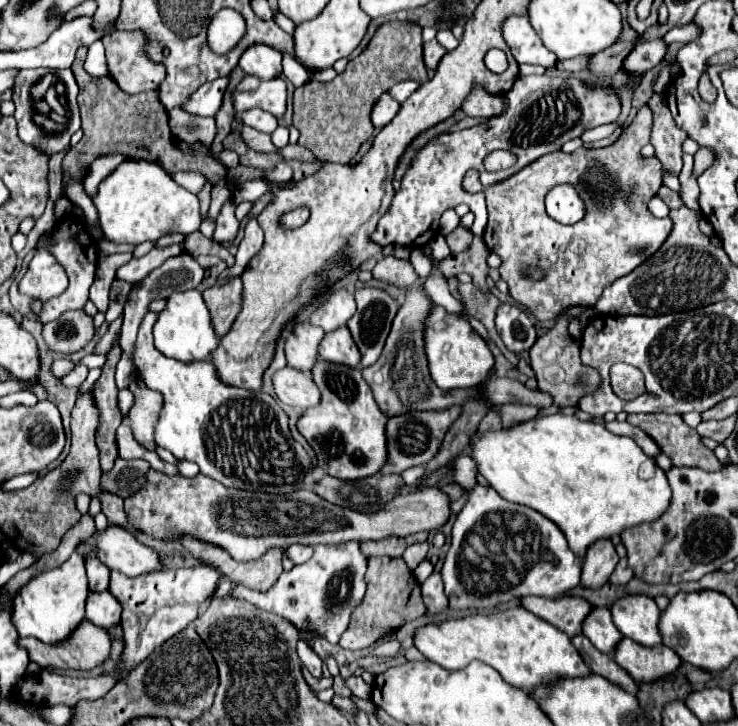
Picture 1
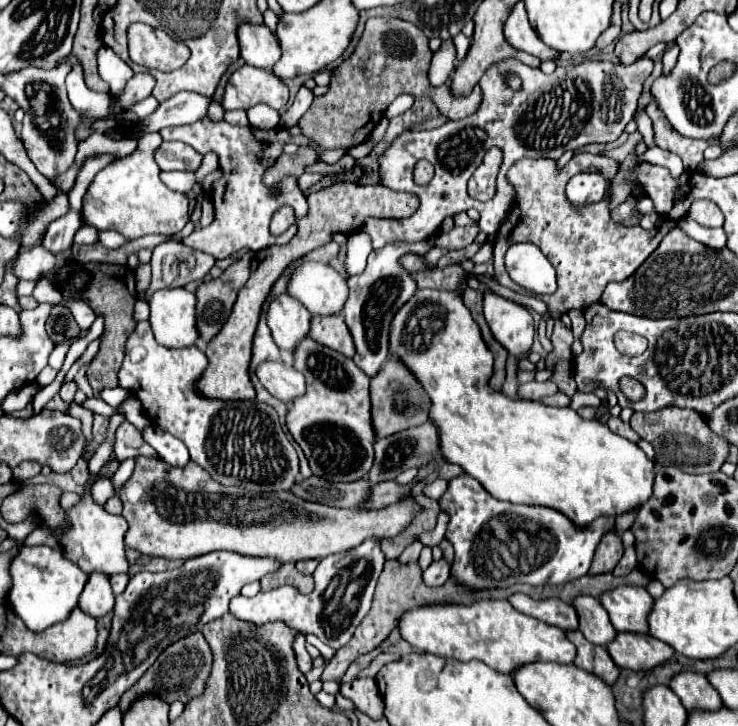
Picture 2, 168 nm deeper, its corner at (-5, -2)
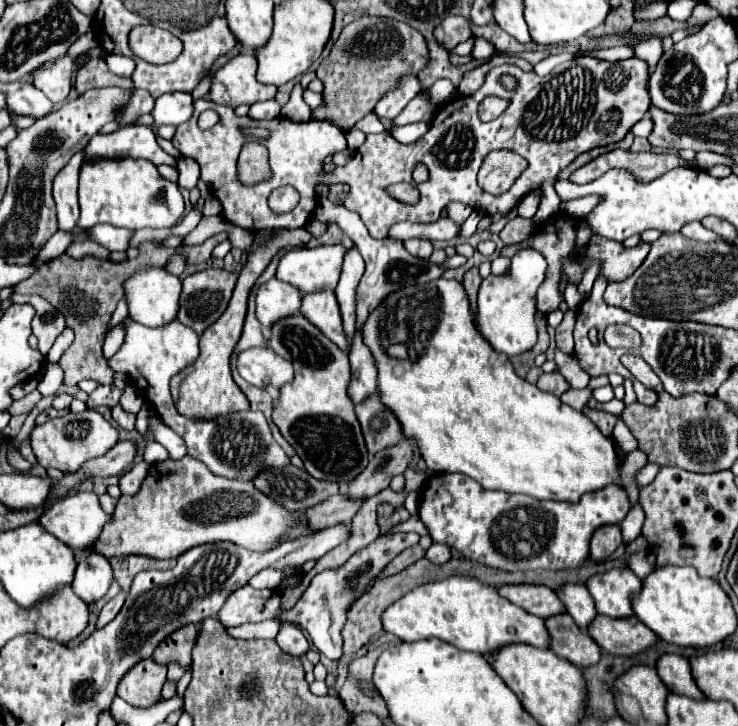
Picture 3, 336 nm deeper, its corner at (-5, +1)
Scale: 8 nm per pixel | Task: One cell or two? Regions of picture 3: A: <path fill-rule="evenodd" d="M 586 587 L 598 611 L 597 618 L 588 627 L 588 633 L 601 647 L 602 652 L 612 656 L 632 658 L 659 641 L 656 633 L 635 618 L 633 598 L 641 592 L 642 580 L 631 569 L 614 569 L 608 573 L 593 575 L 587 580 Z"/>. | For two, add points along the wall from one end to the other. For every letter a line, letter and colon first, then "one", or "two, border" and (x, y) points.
A: two, border (598, 614), (605, 614), (613, 618), (634, 617)

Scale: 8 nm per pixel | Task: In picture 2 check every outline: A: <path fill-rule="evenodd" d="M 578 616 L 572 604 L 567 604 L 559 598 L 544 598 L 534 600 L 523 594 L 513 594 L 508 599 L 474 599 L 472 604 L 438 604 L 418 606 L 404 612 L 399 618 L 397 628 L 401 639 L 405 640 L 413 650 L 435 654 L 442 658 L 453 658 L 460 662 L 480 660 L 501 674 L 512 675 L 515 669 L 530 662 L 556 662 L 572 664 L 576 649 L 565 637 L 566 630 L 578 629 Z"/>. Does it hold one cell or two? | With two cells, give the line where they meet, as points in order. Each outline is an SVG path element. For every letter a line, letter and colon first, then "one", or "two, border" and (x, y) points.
A: two, border (508, 599), (519, 611), (550, 625), (557, 625), (564, 631)

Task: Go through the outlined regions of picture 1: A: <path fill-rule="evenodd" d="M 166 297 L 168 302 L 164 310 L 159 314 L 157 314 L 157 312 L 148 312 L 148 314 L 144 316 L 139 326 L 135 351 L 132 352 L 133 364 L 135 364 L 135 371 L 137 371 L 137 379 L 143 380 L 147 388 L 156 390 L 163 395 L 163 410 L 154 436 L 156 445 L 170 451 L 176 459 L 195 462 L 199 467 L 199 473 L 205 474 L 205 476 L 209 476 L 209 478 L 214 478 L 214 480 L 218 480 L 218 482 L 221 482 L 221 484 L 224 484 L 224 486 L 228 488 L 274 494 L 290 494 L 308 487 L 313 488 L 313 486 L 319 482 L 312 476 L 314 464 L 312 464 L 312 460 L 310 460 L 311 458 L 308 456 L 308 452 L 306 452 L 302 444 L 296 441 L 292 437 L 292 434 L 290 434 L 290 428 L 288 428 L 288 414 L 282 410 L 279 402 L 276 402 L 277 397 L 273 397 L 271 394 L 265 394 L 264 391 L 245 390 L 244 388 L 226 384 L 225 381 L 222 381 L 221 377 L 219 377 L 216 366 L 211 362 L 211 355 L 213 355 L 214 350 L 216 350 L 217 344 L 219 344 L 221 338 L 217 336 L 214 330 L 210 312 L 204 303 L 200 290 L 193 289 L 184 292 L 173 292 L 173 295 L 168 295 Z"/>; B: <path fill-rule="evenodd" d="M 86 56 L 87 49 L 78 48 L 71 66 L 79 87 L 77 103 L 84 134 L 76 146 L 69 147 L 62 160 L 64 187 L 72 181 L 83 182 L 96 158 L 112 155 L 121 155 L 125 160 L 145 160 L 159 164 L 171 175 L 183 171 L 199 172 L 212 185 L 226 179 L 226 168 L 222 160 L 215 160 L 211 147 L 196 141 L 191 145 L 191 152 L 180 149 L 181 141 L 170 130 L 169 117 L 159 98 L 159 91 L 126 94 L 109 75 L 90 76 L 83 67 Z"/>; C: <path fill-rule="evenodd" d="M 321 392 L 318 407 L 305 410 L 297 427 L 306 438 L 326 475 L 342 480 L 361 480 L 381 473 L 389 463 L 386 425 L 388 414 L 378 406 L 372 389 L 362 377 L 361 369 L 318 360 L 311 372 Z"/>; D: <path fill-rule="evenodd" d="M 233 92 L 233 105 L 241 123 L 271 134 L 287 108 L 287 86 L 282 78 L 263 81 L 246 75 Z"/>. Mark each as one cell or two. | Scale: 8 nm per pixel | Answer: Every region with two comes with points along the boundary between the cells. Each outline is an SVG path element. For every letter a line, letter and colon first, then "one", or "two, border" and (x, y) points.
A: two, border (158, 314), (153, 324), (152, 335), (153, 343), (160, 352), (185, 363), (210, 360)
B: one
C: one
D: two, border (239, 116), (246, 109), (258, 108), (269, 111), (276, 119)

